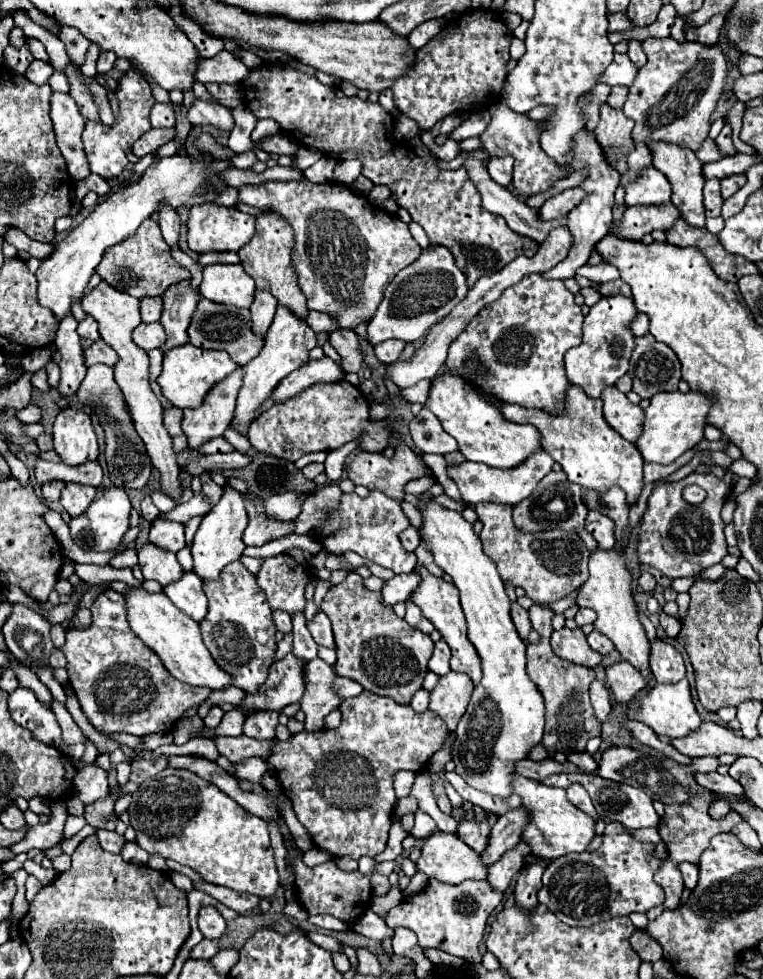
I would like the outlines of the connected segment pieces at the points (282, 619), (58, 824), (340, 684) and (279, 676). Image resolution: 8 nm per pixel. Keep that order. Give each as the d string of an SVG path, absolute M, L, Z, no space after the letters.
M272 611L272 617L274 617L274 623L278 627L278 631L282 631L284 635L292 631L292 619L290 619L290 613L284 613L284 611Z
M54 801L50 803L50 809L52 809L52 815L48 823L38 823L30 827L26 837L20 843L10 847L12 853L28 853L30 849L48 849L48 847L54 847L62 839L62 829L68 817L66 805L64 801Z
M336 677L336 689L338 689L338 693L340 693L342 699L354 697L354 695L360 695L362 693L362 687L356 681L342 679L342 677Z
M288 653L284 659L276 661L270 667L270 675L258 693L246 695L240 703L240 711L248 713L250 709L274 709L282 711L290 703L298 703L304 695L304 665L306 661L298 659L294 653Z

